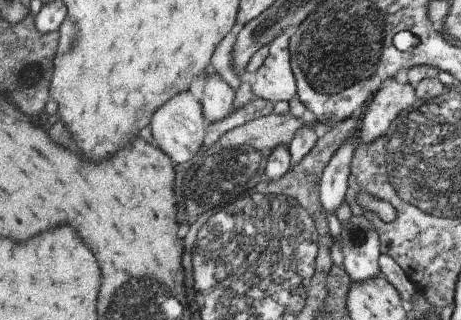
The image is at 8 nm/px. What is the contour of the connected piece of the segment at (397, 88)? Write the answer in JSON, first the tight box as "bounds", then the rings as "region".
{"bounds":[359,81,417,143],"region":[[[389,81],[367,105],[365,115],[361,117],[359,143],[373,143],[385,135],[391,121],[417,101],[417,93],[411,83]]]}

